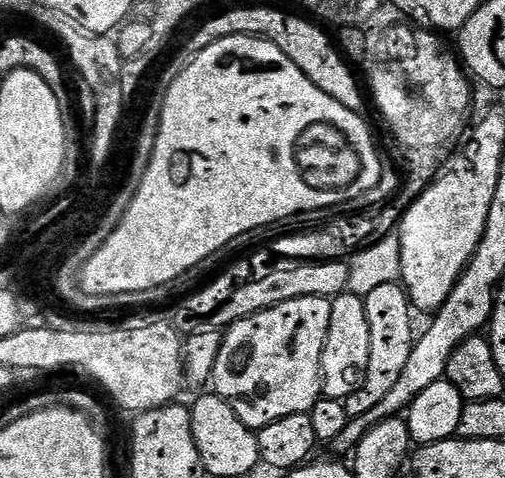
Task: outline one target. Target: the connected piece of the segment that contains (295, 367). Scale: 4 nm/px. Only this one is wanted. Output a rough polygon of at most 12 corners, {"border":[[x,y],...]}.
{"border":[[328,297],[225,330],[212,389],[257,431],[320,400]]}

